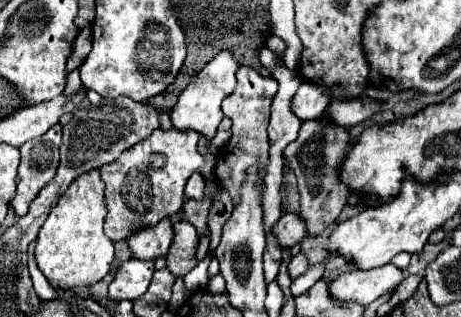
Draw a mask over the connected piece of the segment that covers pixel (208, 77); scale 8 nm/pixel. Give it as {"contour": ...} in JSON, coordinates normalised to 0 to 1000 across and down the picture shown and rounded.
{"contour":[[[479,161],[466,186],[458,186],[410,262],[410,274],[388,300],[384,331],[371,344],[371,382],[380,407],[419,407],[432,426],[440,426],[449,438],[449,476],[453,483],[471,483],[471,470],[458,457],[458,438],[466,432],[466,413],[484,375],[484,350],[479,350],[479,319],[505,293],[514,249],[510,230],[518,218],[518,199],[510,192],[510,180],[497,161]]]}

